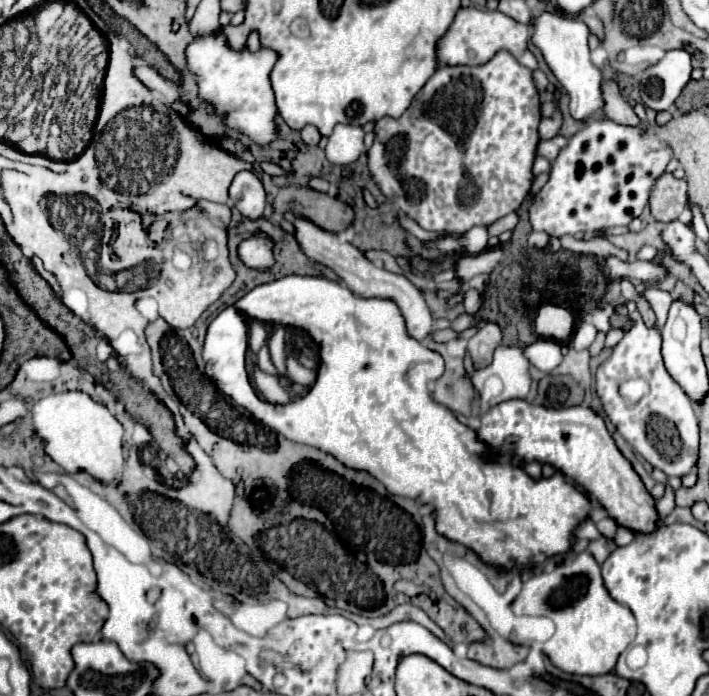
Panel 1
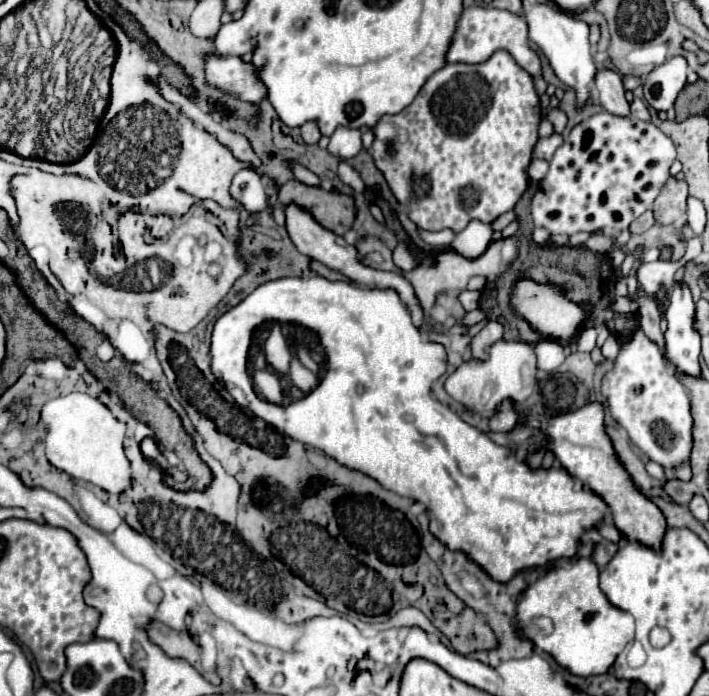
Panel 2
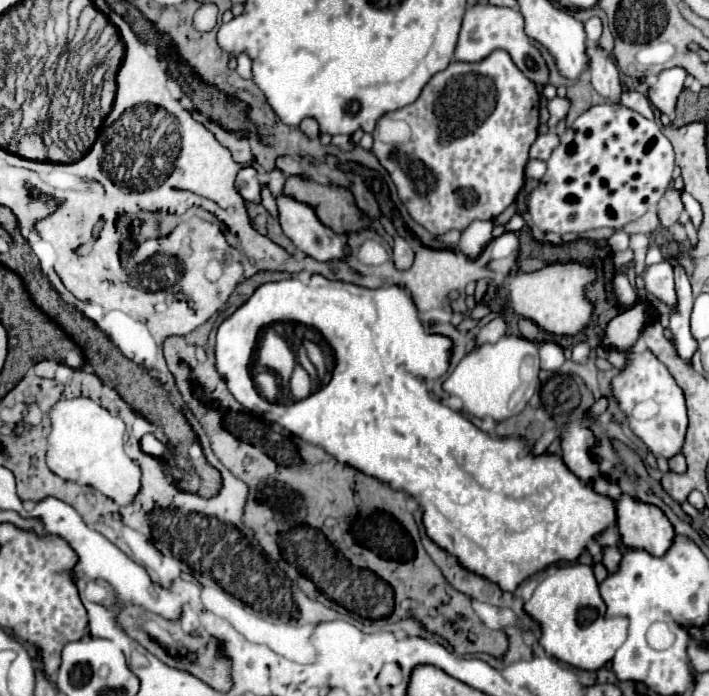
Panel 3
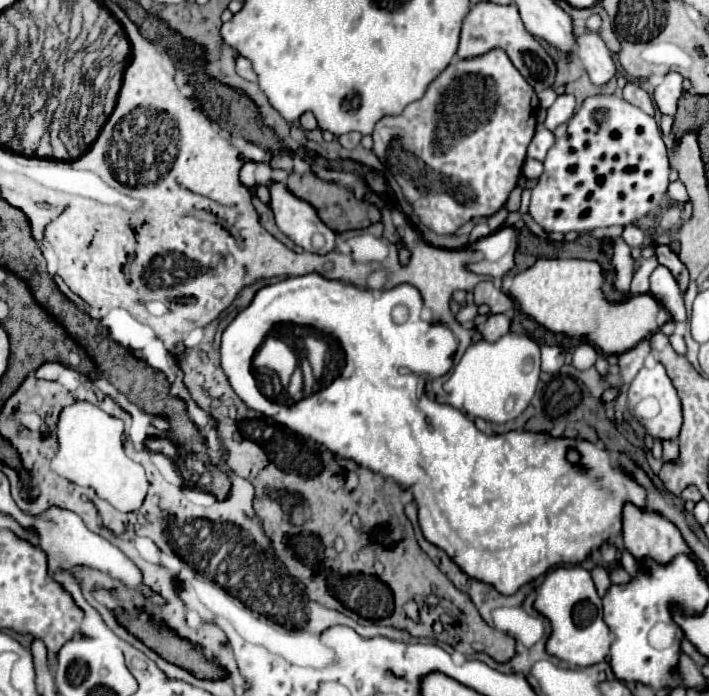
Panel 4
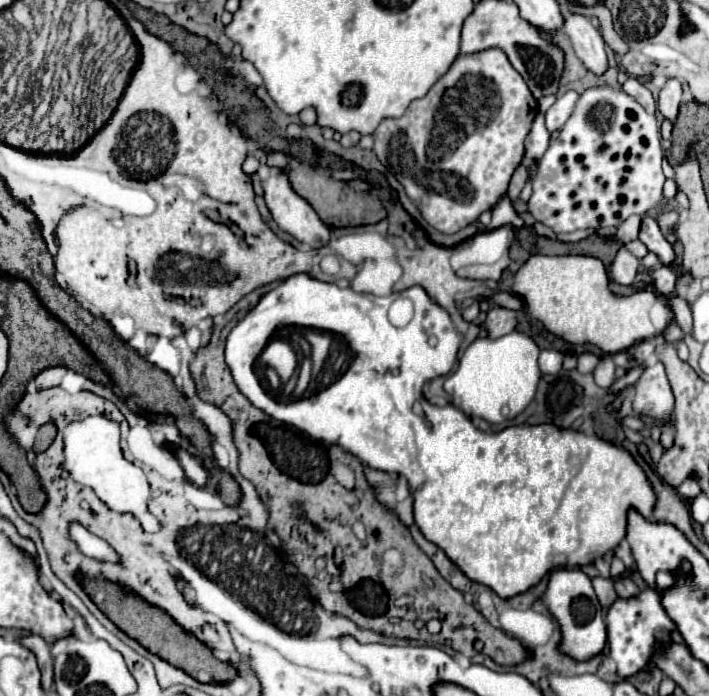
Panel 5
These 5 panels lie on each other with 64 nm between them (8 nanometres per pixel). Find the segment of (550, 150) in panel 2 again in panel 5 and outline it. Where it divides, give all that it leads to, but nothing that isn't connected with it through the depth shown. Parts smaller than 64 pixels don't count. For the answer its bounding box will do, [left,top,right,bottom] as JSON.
[524,114,550,160]

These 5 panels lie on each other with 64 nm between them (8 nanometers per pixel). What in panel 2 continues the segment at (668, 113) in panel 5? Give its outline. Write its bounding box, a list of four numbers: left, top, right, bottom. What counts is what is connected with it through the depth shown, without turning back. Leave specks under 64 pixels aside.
[644,56,688,114]

